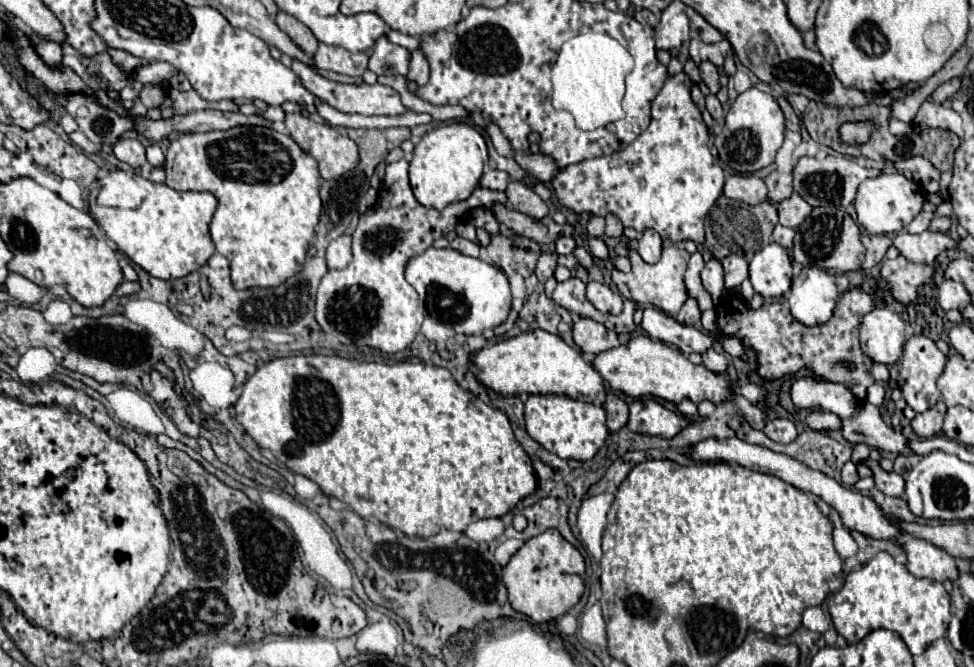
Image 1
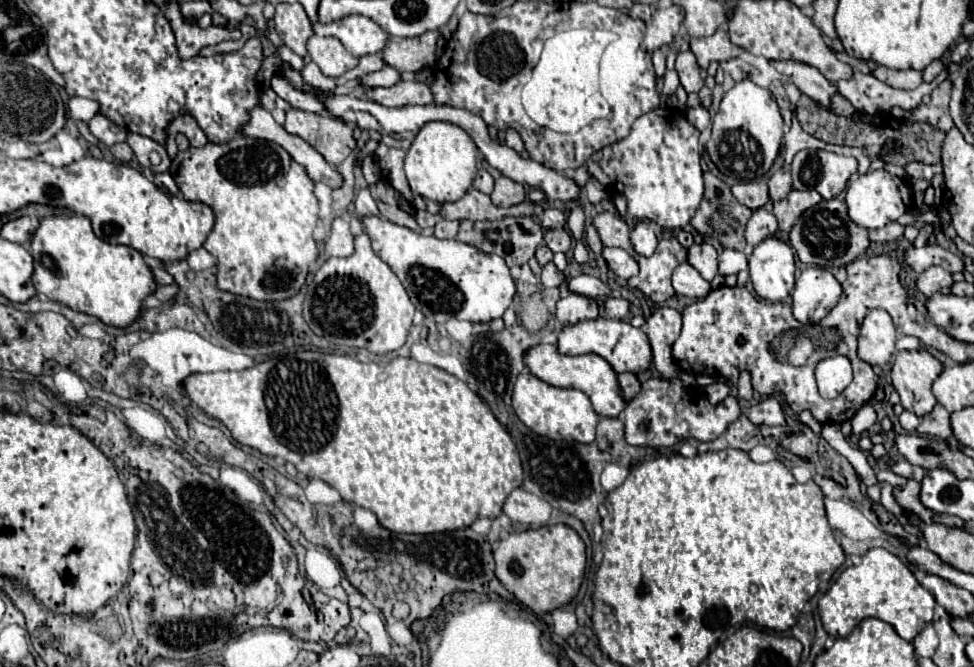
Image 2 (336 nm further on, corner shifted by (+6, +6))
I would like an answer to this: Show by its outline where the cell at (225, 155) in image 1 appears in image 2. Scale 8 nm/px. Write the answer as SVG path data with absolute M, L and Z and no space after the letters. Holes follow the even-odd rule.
M236 134L224 144L208 142L202 148L178 152L172 160L170 174L186 200L204 202L216 214L216 224L204 248L218 258L216 278L220 290L254 300L284 300L298 294L306 280L308 266L318 258L318 248L312 238L318 220L318 198L314 196L314 182L304 166L294 162L290 154L274 142Z

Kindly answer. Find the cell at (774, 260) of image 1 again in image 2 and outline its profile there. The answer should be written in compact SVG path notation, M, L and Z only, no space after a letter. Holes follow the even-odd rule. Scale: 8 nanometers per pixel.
M778 238L762 240L754 248L748 264L754 290L760 298L778 302L792 292L796 260L792 248L786 242Z

